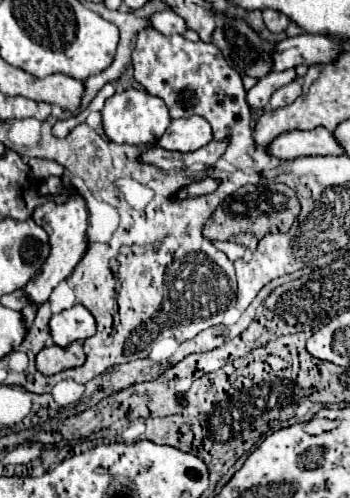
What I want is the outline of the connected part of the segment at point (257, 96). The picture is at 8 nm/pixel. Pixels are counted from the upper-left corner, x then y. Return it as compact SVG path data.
M286 69L286 71L282 71L282 73L276 73L276 71L268 73L266 77L262 77L262 79L248 91L248 105L250 105L252 109L264 109L264 107L268 107L268 101L270 101L270 97L272 97L272 93L274 93L276 89L280 89L282 85L294 81L296 77L298 77L298 75L296 75L294 69Z

